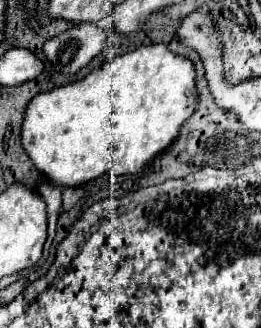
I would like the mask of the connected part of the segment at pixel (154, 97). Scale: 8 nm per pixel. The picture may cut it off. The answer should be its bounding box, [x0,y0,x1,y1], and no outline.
[22,45,198,187]

